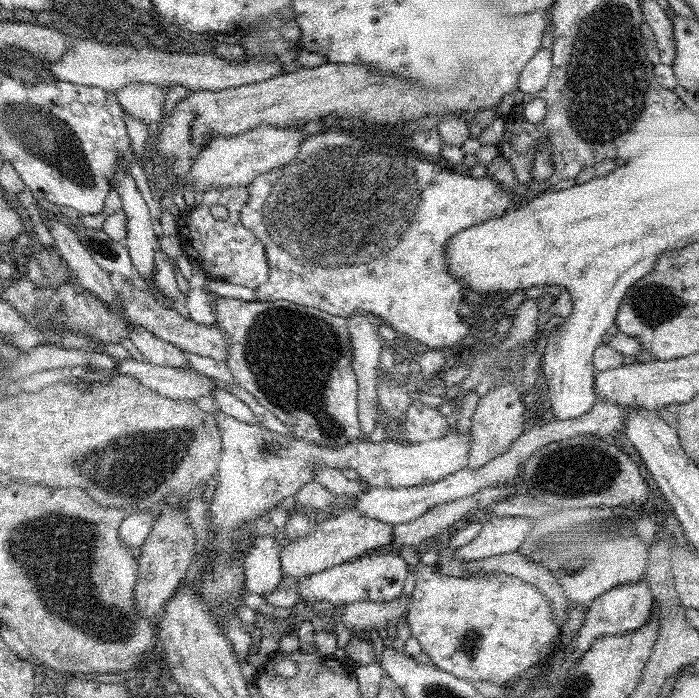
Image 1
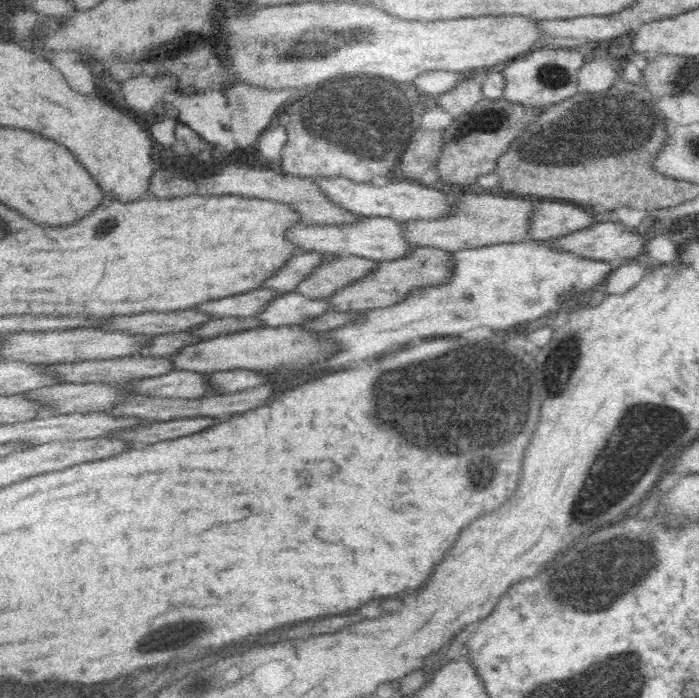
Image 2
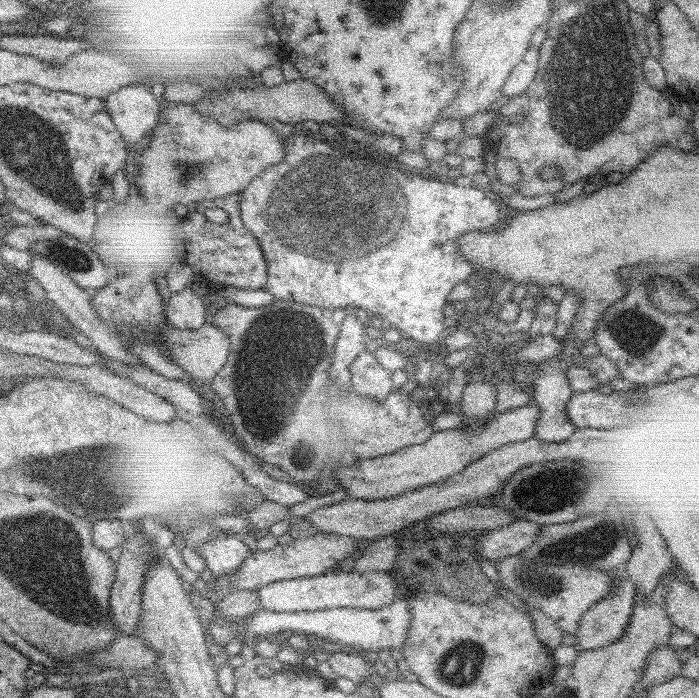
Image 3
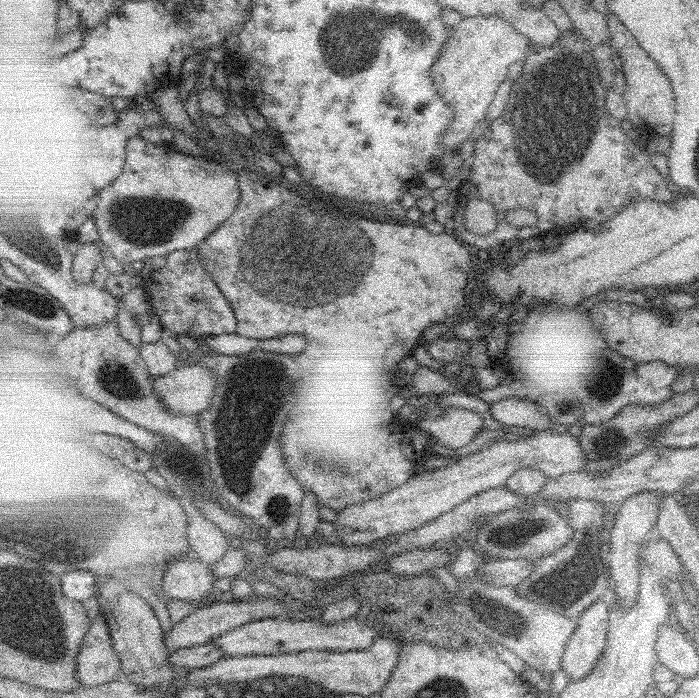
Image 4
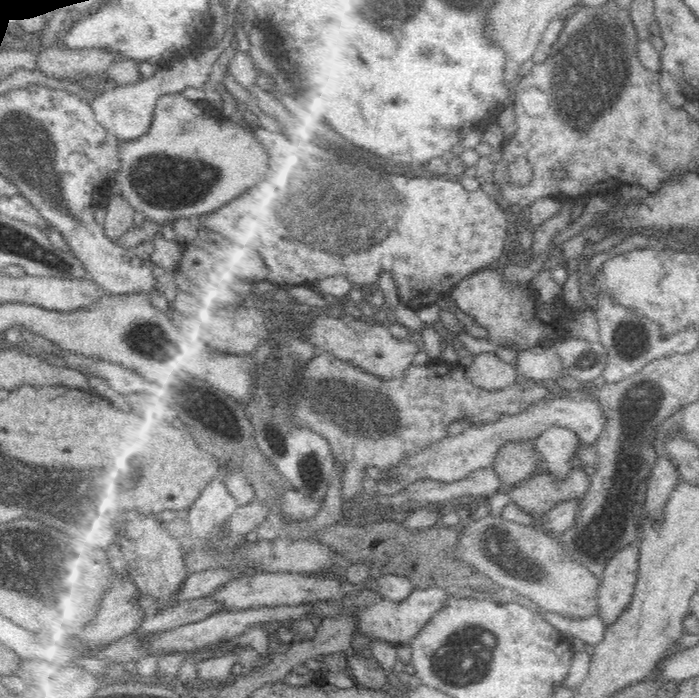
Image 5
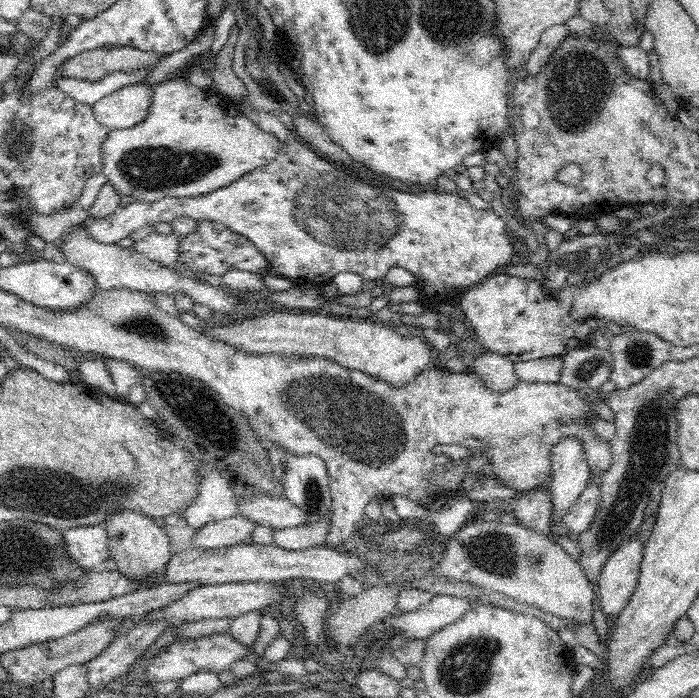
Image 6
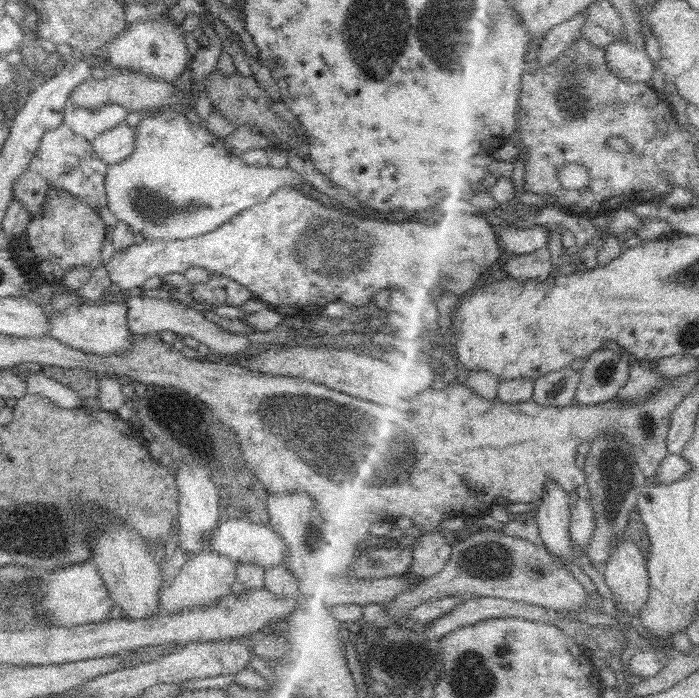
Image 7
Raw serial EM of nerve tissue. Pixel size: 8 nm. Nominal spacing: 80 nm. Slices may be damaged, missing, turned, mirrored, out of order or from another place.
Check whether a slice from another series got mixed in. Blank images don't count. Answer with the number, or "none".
2

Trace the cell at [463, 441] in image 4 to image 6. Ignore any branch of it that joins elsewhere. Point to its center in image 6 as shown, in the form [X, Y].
[497, 371]

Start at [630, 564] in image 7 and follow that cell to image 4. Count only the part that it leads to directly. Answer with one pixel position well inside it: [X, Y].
[585, 647]

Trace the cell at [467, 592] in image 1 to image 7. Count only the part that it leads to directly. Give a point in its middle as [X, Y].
[504, 674]

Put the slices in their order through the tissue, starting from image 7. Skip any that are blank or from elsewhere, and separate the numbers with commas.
7, 6, 5, 4, 3, 1

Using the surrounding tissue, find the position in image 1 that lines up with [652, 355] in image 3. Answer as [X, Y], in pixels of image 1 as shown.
[667, 329]

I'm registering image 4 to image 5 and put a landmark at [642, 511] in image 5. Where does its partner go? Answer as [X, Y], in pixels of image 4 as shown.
[613, 557]

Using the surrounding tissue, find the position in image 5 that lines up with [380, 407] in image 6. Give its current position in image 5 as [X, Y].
[380, 393]

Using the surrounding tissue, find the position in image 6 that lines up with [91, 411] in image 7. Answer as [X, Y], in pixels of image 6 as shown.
[83, 388]

